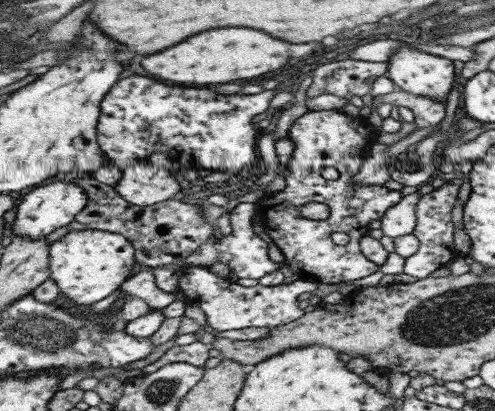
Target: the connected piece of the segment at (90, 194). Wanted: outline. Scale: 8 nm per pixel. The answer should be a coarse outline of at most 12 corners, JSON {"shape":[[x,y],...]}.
{"shape":[[90,175],[75,179],[84,228],[127,238],[134,263],[178,263],[216,226],[198,205],[127,203]]}

